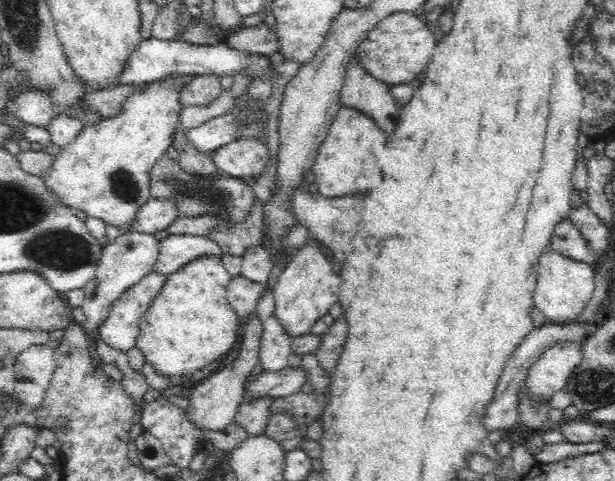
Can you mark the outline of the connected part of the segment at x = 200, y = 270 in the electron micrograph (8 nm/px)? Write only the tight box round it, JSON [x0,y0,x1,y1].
[138,256,240,378]

